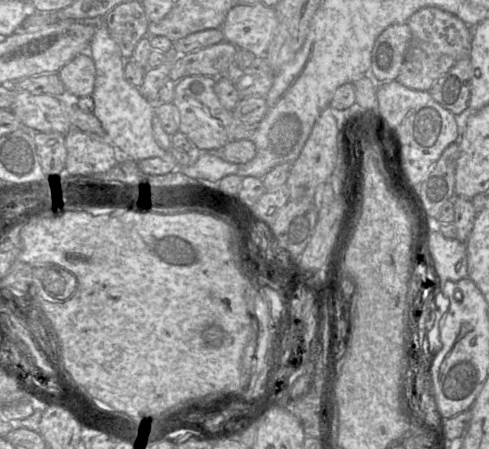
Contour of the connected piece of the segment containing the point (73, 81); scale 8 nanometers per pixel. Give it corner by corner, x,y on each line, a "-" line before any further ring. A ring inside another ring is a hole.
83,52
64,65
58,72
70,100
89,97
94,90
95,64
88,52

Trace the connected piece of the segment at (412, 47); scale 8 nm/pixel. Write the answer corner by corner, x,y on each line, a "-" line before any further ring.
424,7
407,21
411,41
396,80
407,88
429,91
432,85
464,57
470,57
473,28
457,16
437,7

